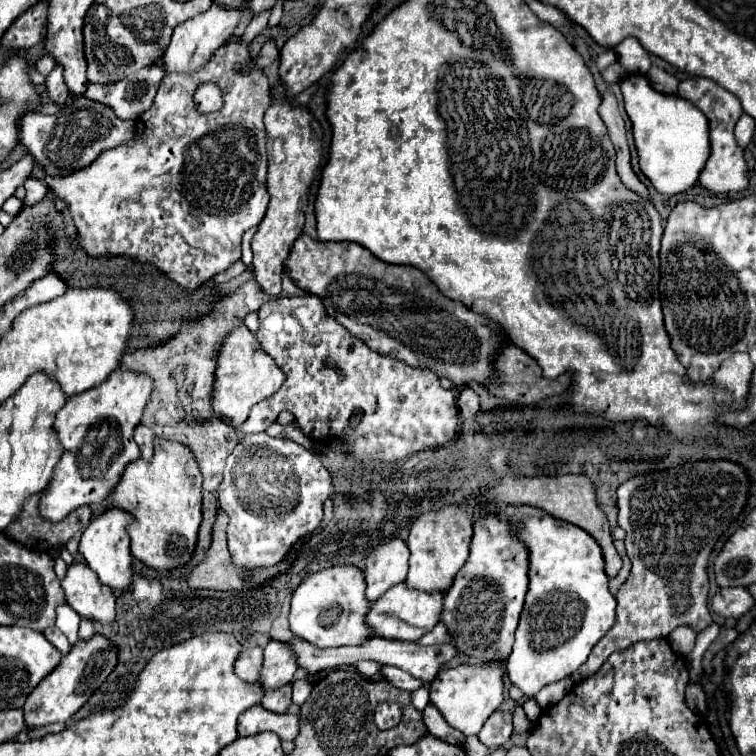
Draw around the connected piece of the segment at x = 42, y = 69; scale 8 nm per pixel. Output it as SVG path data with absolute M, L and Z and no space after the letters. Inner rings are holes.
M45 54L35 62L36 70L44 76L49 75L55 65L56 62L48 54Z

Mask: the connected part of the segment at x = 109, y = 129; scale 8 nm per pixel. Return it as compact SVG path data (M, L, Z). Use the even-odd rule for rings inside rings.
M80 97L60 109L58 115L28 113L18 121L18 143L36 157L48 175L70 175L94 161L102 151L128 143L134 135L136 123L126 123L110 111L110 107Z

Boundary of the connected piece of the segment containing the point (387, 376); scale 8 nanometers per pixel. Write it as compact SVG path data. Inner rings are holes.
M314 295L274 297L258 309L258 317L260 317L260 329L256 333L256 339L260 341L262 349L276 359L278 367L286 375L286 381L282 383L278 393L274 393L268 399L262 399L252 407L246 423L236 429L240 437L266 431L276 421L280 411L290 411L308 439L340 441L342 443L340 451L348 453L358 461L394 463L412 453L442 447L460 435L462 421L460 421L456 397L450 389L440 387L440 379L436 373L432 373L430 369L410 367L398 359L392 359L390 355L372 351L370 347L366 347L366 343L362 343L360 339L354 339L342 325L330 319L318 297ZM326 357L334 359L336 369L328 369L324 365ZM358 413L362 419L356 427L352 427L350 417Z

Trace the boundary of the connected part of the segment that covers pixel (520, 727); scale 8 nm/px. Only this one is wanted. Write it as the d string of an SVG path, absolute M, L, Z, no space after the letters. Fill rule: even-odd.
M516 707L516 711L514 711L514 733L516 733L516 735L520 735L520 733L528 733L530 727L532 727L532 723L530 723L528 717L524 715L522 707Z

